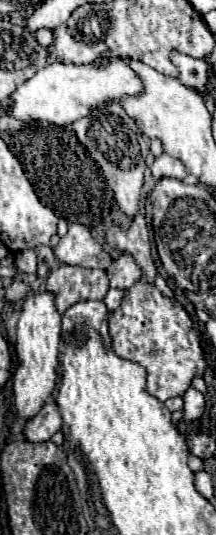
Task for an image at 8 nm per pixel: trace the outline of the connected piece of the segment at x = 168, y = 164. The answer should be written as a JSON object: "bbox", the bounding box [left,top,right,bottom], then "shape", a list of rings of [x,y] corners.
{"bbox":[152,154,188,180],"shape":[[[162,154],[160,158],[154,160],[152,164],[152,176],[154,178],[176,178],[176,180],[184,180],[188,176],[184,164],[168,154]]]}

